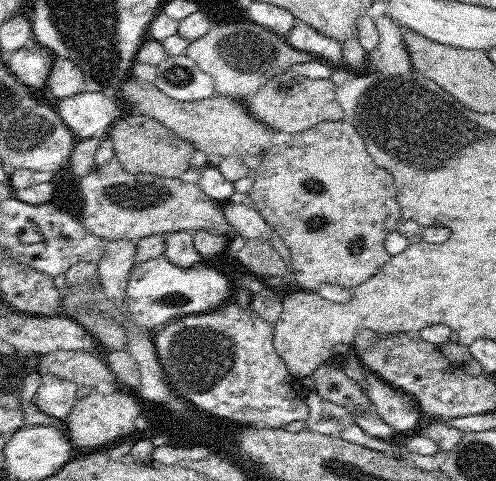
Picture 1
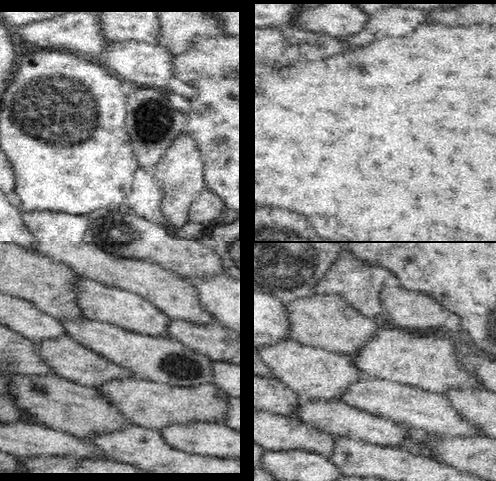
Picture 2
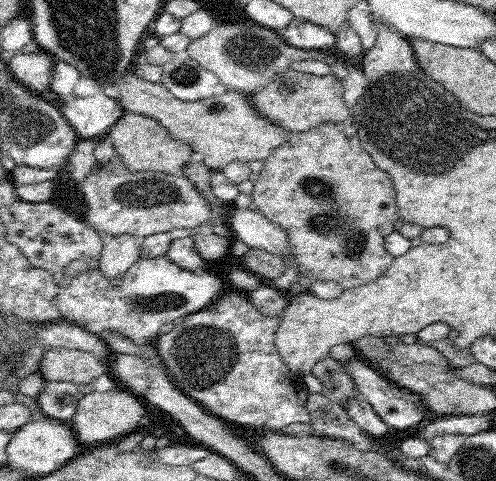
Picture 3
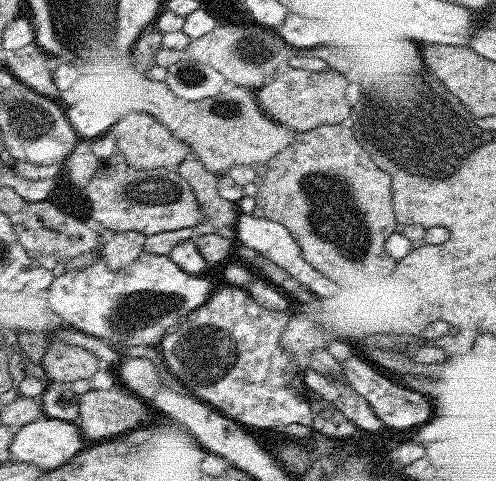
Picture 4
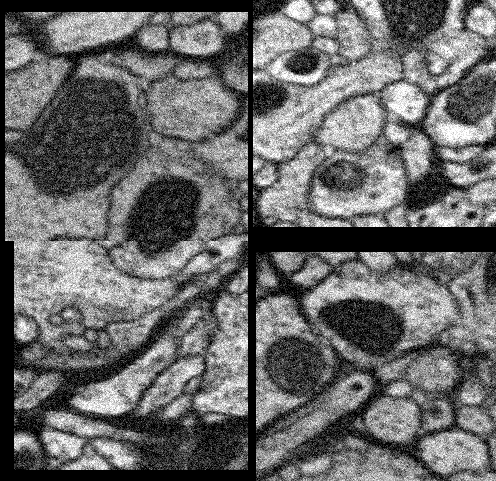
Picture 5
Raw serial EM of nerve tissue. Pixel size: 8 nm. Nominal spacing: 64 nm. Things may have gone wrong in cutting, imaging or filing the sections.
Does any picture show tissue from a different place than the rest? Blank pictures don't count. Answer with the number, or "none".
2

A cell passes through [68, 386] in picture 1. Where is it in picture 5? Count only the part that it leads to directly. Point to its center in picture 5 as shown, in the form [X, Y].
[438, 414]

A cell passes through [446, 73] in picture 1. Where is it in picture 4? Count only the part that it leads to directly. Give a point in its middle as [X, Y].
[488, 90]

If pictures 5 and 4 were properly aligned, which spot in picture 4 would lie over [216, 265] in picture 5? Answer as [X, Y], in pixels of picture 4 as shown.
[293, 276]

